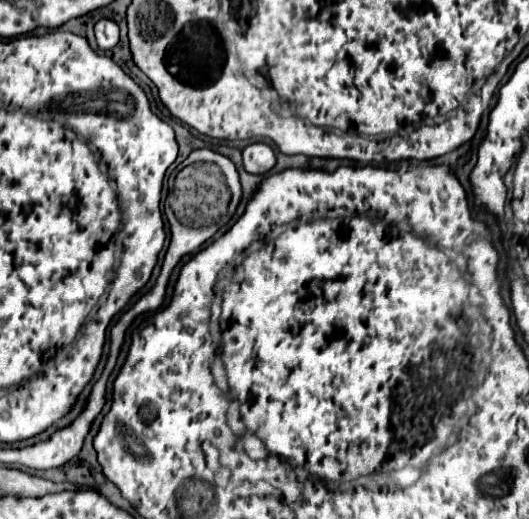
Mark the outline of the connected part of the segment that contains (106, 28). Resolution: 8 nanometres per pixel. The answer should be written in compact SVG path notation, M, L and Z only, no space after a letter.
M100 19L96 23L96 41L98 41L98 47L102 51L112 49L120 41L120 29L118 29L118 25L114 21Z

